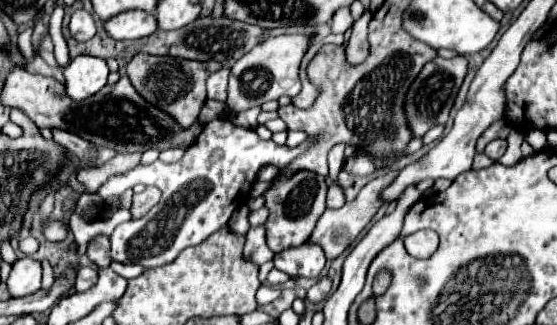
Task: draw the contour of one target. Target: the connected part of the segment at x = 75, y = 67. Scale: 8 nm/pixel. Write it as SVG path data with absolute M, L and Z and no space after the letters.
M78 55L64 67L64 87L66 95L74 101L82 101L98 93L108 79L108 65L104 59Z

